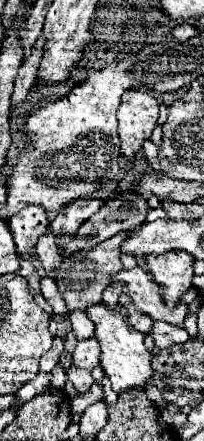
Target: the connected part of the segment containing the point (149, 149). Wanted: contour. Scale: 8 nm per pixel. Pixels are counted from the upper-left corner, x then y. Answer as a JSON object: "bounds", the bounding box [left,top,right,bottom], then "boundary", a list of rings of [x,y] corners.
{"bounds":[142,141,160,171],"boundary":[[[146,141],[146,143],[143,143],[142,153],[143,156],[149,161],[151,167],[156,171],[159,171],[160,166],[157,159],[158,147],[156,147],[152,141]]]}

